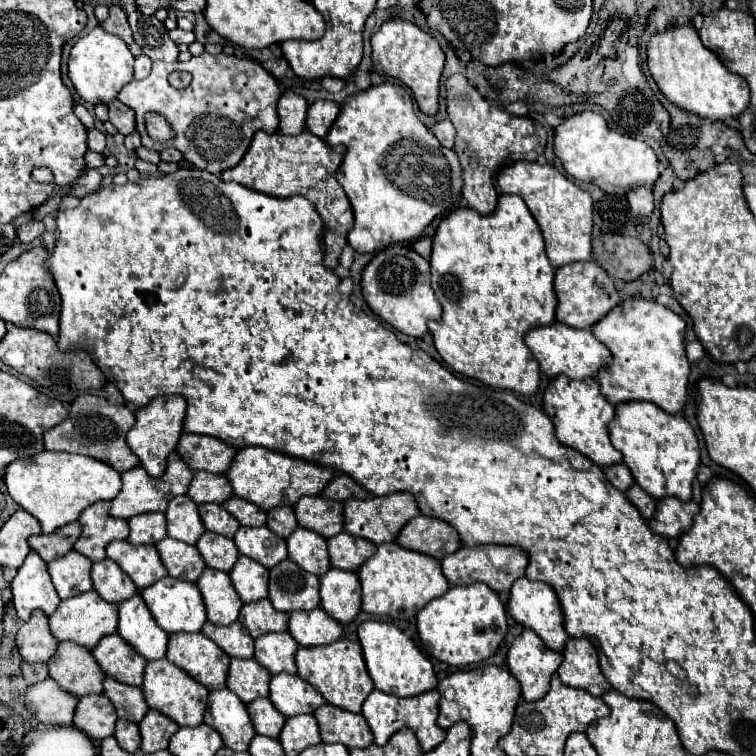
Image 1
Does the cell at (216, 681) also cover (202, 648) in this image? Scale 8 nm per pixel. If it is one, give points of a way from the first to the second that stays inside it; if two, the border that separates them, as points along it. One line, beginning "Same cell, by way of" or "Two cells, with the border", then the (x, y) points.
Same cell, by way of (211, 657)

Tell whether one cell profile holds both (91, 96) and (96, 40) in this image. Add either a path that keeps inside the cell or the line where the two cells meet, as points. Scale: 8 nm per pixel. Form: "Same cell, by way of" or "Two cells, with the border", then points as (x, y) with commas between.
Same cell, by way of (94, 67)

